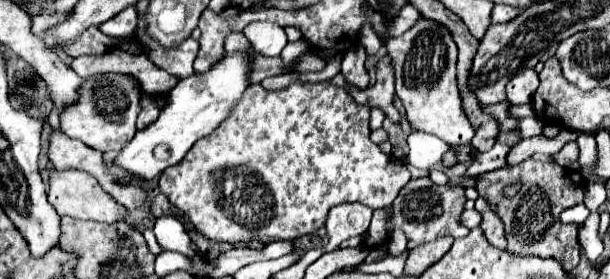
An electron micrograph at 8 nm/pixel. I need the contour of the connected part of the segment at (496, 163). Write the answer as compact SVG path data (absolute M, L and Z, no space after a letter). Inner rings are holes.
M497 141L491 151L487 151L487 153L477 153L477 155L473 157L473 163L469 165L469 169L467 169L467 173L465 173L463 177L465 177L465 179L469 179L469 177L479 177L479 175L483 175L483 173L487 173L487 171L505 167L505 155L507 155L507 153L509 153L509 147L507 147L505 143L501 143L501 141Z

